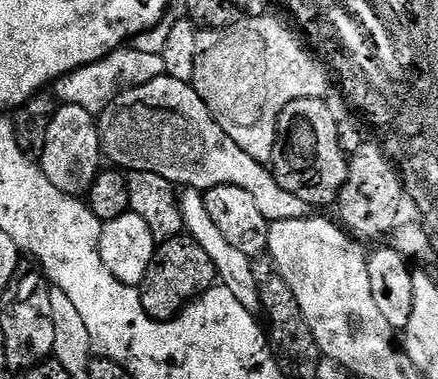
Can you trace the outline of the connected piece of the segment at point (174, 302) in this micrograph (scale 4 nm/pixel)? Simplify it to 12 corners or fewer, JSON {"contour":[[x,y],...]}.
{"contour":[[164,240],[139,288],[153,319],[173,319],[217,282],[203,245]]}

